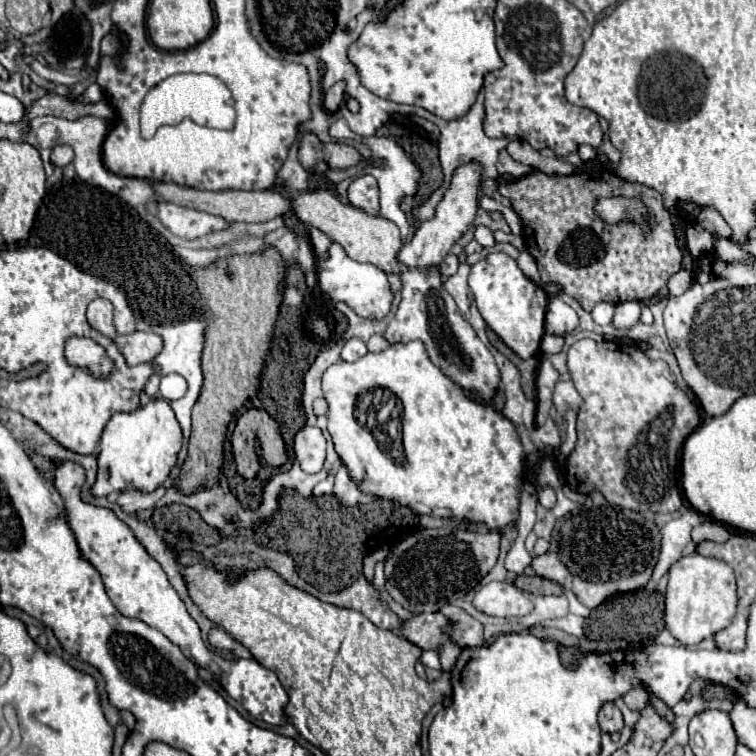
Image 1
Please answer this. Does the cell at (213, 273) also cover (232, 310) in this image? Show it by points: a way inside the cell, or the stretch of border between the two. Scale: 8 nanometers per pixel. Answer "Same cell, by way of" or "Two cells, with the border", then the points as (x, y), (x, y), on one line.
Same cell, by way of (219, 293)

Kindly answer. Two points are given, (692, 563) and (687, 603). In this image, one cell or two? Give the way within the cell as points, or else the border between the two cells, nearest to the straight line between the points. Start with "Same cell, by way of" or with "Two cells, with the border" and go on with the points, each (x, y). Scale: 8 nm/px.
Same cell, by way of (689, 584)

